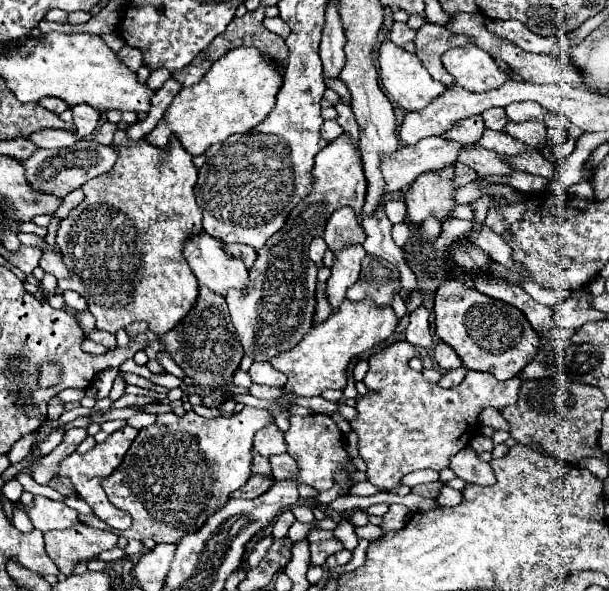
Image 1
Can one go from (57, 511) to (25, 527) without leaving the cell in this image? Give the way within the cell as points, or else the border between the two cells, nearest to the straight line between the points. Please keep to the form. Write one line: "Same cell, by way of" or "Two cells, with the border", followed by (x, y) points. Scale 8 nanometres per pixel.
Two cells, with the border (14, 507), (19, 506), (19, 508), (23, 508), (27, 512), (27, 516), (33, 522), (35, 529)

